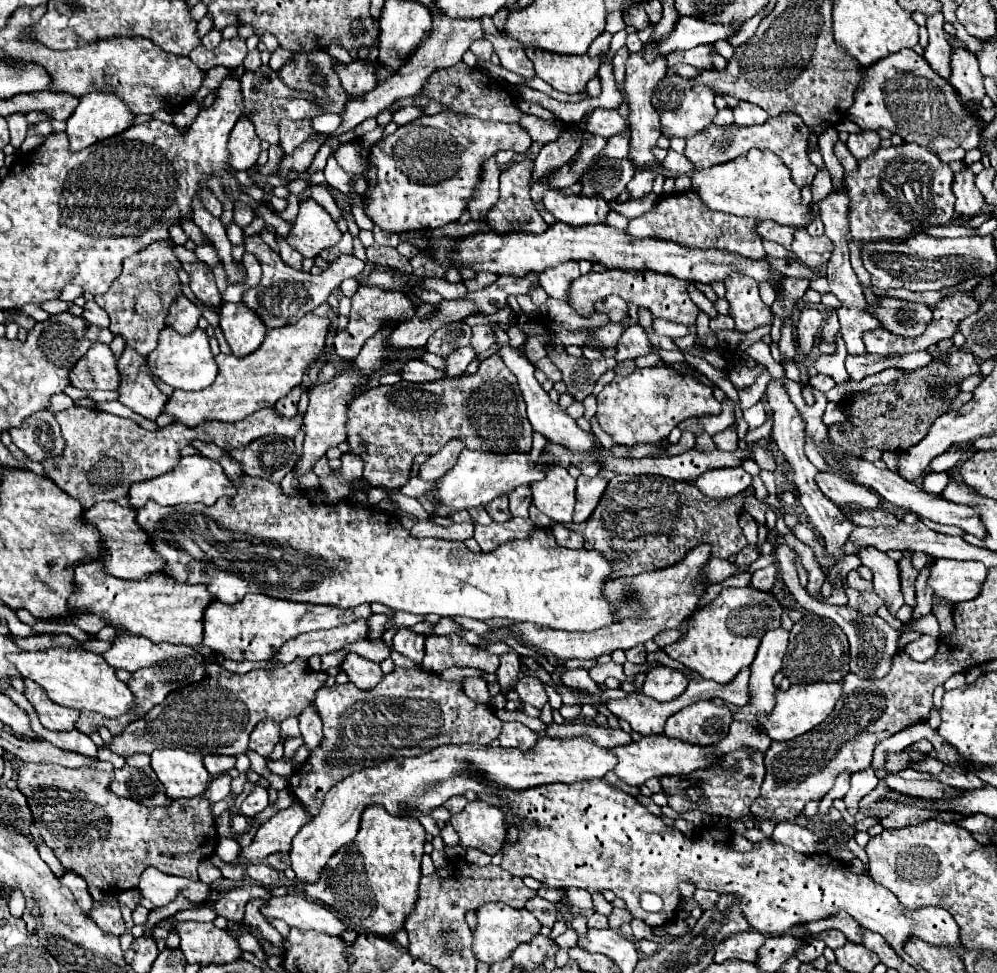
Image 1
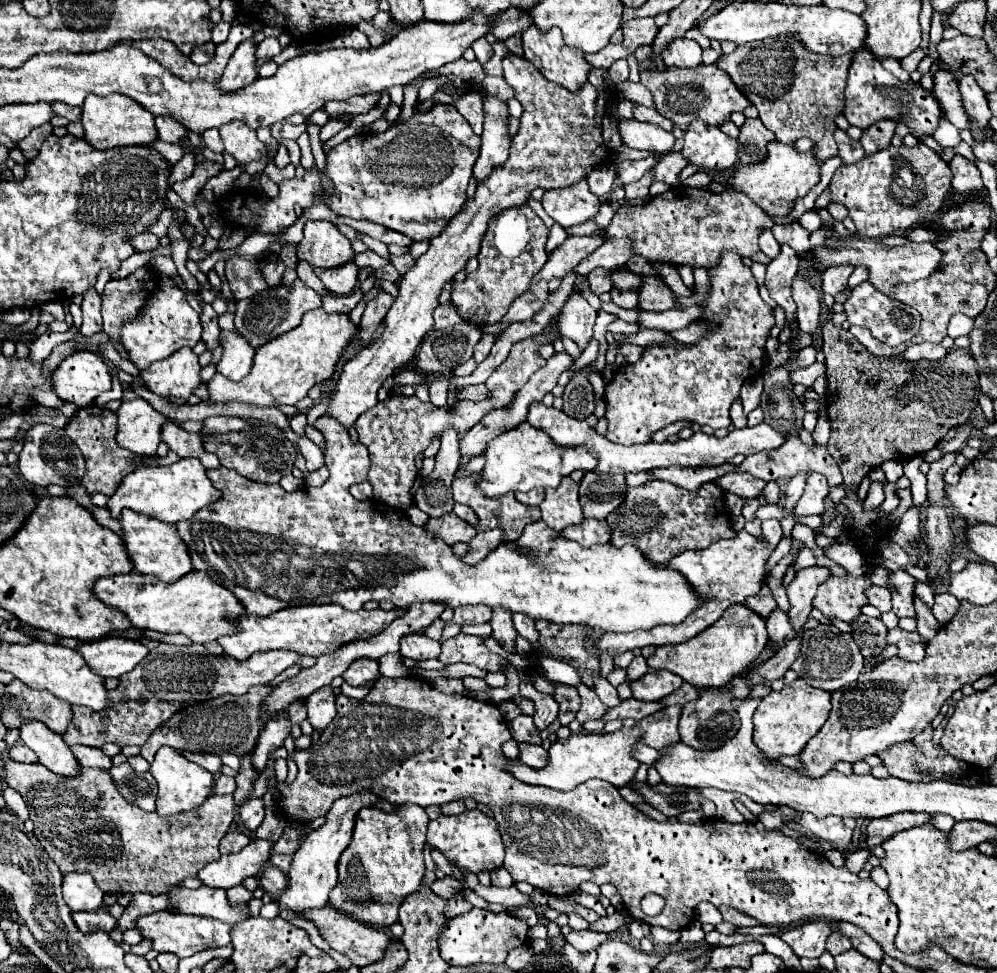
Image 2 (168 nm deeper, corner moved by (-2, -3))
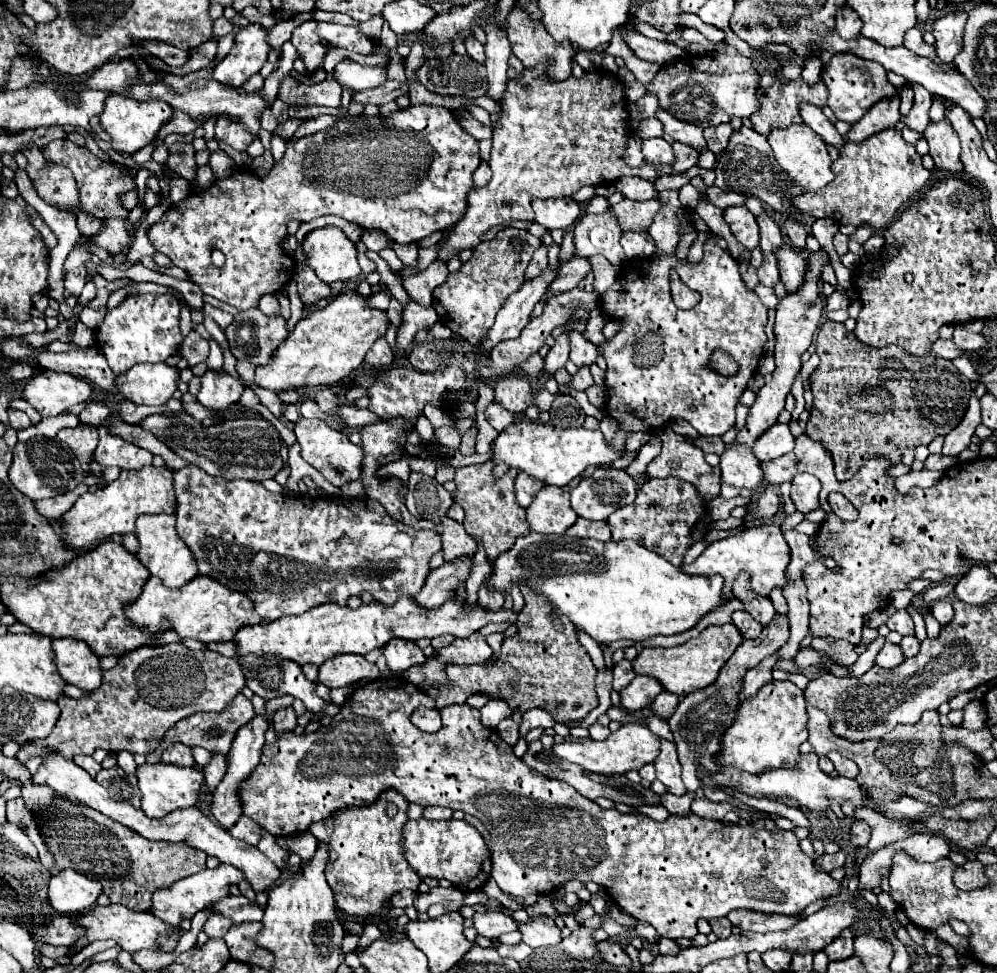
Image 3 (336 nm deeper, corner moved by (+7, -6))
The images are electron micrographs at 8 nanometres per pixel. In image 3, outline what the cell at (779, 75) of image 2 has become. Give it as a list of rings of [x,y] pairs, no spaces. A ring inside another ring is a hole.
[[[753,61],[753,67],[759,75],[759,93],[757,93],[757,99],[761,101],[761,107],[759,111],[755,111],[751,115],[751,123],[753,123],[753,129],[761,135],[769,135],[775,127],[787,127],[787,125],[803,125],[803,119],[801,119],[801,113],[799,113],[799,107],[801,103],[811,103],[815,107],[825,107],[827,105],[827,87],[823,83],[823,79],[819,79],[817,83],[807,83],[803,77],[797,77],[797,79],[783,79],[779,75],[779,67],[775,67],[775,63],[759,63],[759,61]]]

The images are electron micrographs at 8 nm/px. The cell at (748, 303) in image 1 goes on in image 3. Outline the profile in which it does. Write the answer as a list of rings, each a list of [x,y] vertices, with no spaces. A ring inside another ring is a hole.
[[[705,241],[705,255],[699,265],[677,263],[675,255],[655,255],[653,265],[643,265],[643,261],[627,261],[625,263],[625,285],[615,283],[609,291],[605,291],[603,309],[609,317],[621,319],[623,329],[601,345],[601,351],[607,359],[607,377],[605,387],[609,393],[607,413],[617,423],[617,431],[613,441],[609,443],[611,449],[623,451],[627,435],[641,429],[641,433],[655,433],[661,431],[671,419],[685,419],[689,421],[701,435],[723,435],[735,425],[735,405],[739,395],[747,387],[747,381],[757,369],[759,357],[763,353],[765,343],[765,323],[767,323],[767,307],[761,299],[745,287],[743,279],[739,277],[737,261],[723,251],[715,241]],[[675,269],[681,281],[695,289],[701,295],[699,305],[689,311],[681,311],[675,307],[669,289],[669,271]],[[639,331],[655,331],[655,343],[659,343],[659,359],[651,363],[651,367],[635,367],[635,351],[639,351],[639,343],[643,343],[643,335]],[[715,349],[729,353],[737,363],[737,373],[733,377],[723,377],[709,367],[711,355]]]

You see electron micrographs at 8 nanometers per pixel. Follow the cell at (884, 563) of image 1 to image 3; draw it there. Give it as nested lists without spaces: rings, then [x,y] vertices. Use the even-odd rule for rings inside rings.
[[[905,609],[895,611],[895,613],[889,617],[887,627],[889,627],[891,631],[901,633],[901,635],[913,635],[913,621],[911,621],[911,617],[909,617],[909,613],[907,613]]]

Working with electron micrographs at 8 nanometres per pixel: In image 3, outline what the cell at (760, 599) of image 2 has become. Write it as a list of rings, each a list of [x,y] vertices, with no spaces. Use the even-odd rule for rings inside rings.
[[[735,611],[731,615],[731,621],[739,627],[739,631],[743,633],[745,639],[755,639],[759,635],[759,631],[763,629],[747,611]]]

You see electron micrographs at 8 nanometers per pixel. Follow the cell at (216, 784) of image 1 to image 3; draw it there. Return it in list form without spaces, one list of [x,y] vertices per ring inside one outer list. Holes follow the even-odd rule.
[[[213,755],[211,763],[203,769],[205,771],[205,783],[207,783],[207,787],[211,787],[211,791],[221,783],[221,779],[225,775],[225,769],[227,769],[225,755]]]

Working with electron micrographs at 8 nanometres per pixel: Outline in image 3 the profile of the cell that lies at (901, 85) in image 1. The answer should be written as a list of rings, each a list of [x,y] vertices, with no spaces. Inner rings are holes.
[[[849,53],[835,55],[835,59],[831,59],[831,63],[823,65],[821,77],[825,79],[827,89],[829,89],[827,105],[833,109],[833,113],[839,121],[845,121],[849,125],[855,125],[875,103],[879,103],[885,97],[891,97],[897,91],[887,81],[887,71],[883,65],[859,59]]]

